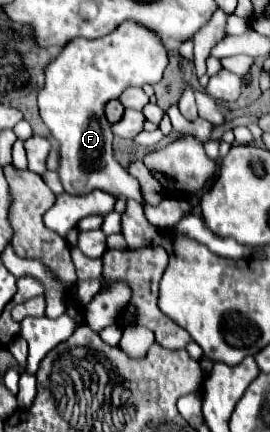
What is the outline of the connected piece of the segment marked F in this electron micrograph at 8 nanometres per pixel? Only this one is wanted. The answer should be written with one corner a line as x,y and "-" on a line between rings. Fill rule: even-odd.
123,22
103,38
75,38
67,42
63,52
45,68
39,112
51,136
61,144
59,176
67,194
85,196
99,188
143,202
139,182
113,156
113,132
105,118
105,104
111,98
119,98
129,86
157,84
167,62
167,50
155,32
137,22

